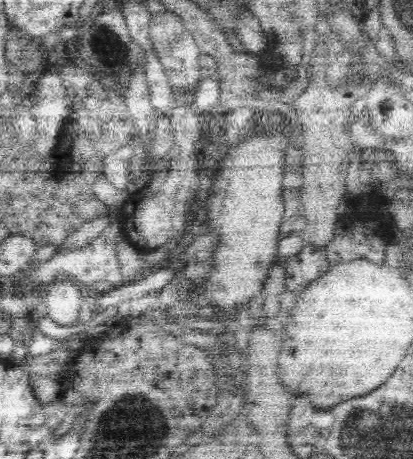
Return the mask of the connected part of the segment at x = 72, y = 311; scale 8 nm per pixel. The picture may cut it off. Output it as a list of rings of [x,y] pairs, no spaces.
[[[73,281],[52,282],[45,286],[44,309],[53,321],[60,325],[72,325],[78,322],[78,315],[89,298],[88,292]]]

